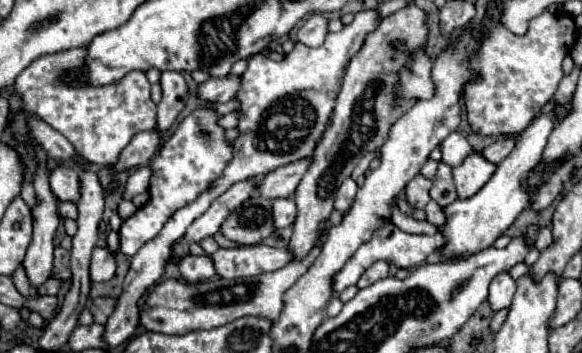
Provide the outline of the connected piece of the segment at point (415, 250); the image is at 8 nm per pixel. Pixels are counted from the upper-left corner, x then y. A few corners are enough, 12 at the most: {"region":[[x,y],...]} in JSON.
{"region":[[387,222],[361,244],[333,276],[341,294],[371,264],[397,268],[423,264],[445,244],[433,236],[409,234]]}

